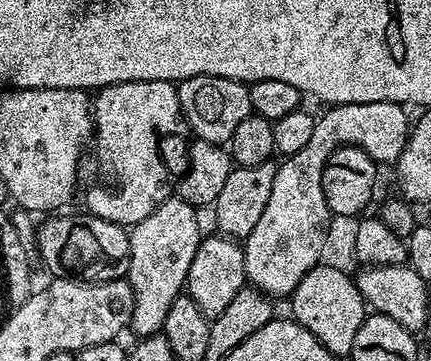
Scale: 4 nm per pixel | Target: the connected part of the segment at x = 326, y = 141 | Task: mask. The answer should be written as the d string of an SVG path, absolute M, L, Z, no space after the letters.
M392 101L332 105L326 111L324 117L316 120L309 143L293 156L283 157L278 162L269 203L265 203L260 221L242 242L248 282L272 299L286 298L309 270L320 264L327 228L333 222L321 187L321 175L329 158L344 145L356 145L377 163L394 163L407 142L408 110Z

